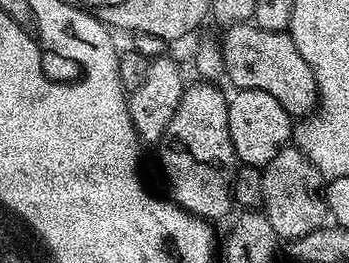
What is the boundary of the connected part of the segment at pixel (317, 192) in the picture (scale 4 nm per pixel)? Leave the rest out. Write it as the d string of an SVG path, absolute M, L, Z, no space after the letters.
M286 147L271 159L261 169L263 175L263 212L271 227L275 227L275 235L278 239L284 239L286 242L294 241L296 237L311 235L319 226L326 224L329 217L329 206L325 204L325 194L323 192L323 178L321 172L309 161L309 157L301 149L296 147Z

